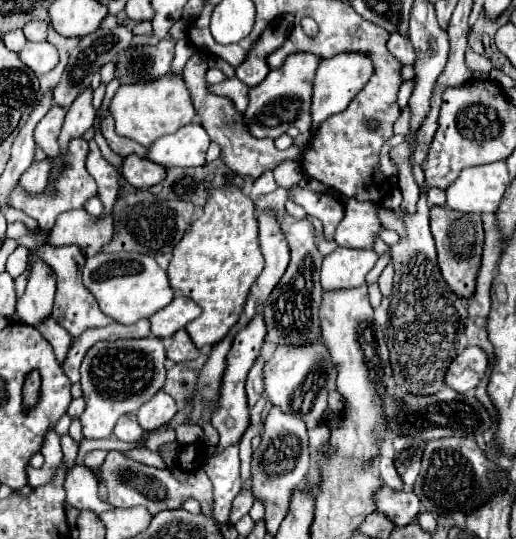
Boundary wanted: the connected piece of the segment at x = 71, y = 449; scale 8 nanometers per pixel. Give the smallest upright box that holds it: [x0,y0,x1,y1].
[61,434,79,469]

